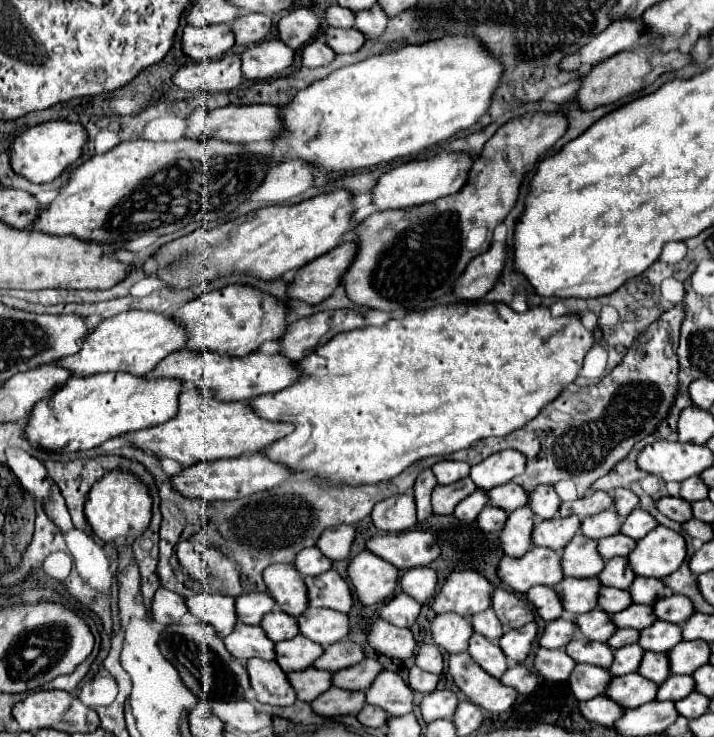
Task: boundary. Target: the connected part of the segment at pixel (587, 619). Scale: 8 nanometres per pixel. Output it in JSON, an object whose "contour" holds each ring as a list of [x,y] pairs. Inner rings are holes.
{"contour":[[[599,607],[583,615],[577,615],[575,623],[579,631],[591,641],[607,641],[611,633],[615,633],[615,623],[611,621],[611,615],[603,613],[603,609]]]}

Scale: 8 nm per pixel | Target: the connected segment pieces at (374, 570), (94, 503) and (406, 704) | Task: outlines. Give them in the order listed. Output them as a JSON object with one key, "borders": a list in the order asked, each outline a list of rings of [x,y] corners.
{"borders":[[[[361,551],[347,569],[349,581],[363,605],[381,603],[395,593],[399,585],[399,571],[389,561],[381,561],[371,551]]],[[[107,473],[107,477],[103,477],[103,481],[95,485],[95,489],[91,489],[85,503],[85,515],[93,533],[103,541],[113,541],[117,537],[133,539],[147,529],[151,519],[151,503],[153,499],[149,487],[135,473]]],[[[381,671],[367,689],[367,703],[385,709],[389,715],[413,711],[413,689],[393,671]]]]}

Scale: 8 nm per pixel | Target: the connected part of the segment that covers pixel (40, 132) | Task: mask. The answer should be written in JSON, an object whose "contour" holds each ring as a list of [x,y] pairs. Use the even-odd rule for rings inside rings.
{"contour":[[[47,121],[35,127],[29,127],[23,135],[15,139],[11,145],[11,167],[15,173],[27,177],[31,183],[49,183],[57,179],[69,165],[73,165],[83,147],[89,143],[89,133],[81,123],[73,121]]]}

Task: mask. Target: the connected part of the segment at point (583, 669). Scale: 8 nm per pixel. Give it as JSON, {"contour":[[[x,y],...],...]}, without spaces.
{"contour":[[[577,665],[569,677],[569,685],[579,701],[587,701],[591,697],[603,695],[607,677],[613,677],[609,669],[599,669],[597,665]]]}

